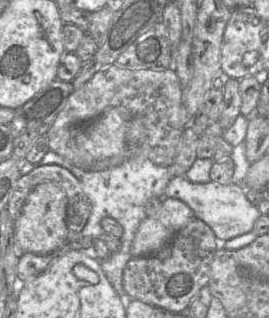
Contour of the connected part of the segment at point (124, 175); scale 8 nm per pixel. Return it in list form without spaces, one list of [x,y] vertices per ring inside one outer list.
[[[48,150],[42,160],[38,163],[32,164],[26,159],[20,161],[20,174],[21,176],[26,175],[34,168],[48,164],[59,165],[69,170],[82,184],[82,188],[91,204],[91,213],[82,231],[56,251],[61,251],[62,254],[70,249],[81,250],[83,252],[92,251],[94,240],[101,238],[105,233],[101,226],[101,220],[104,217],[115,219],[123,227],[123,235],[120,238],[122,247],[117,253],[112,253],[108,260],[100,261],[100,266],[108,281],[111,283],[121,299],[123,301],[131,300],[123,287],[123,271],[128,261],[132,258],[131,244],[135,233],[140,222],[147,217],[145,212],[147,202],[153,197],[165,197],[164,193],[166,187],[172,178],[169,170],[163,166],[153,163],[147,158],[135,157],[112,168],[98,171],[87,171],[73,165],[52,150]]]

